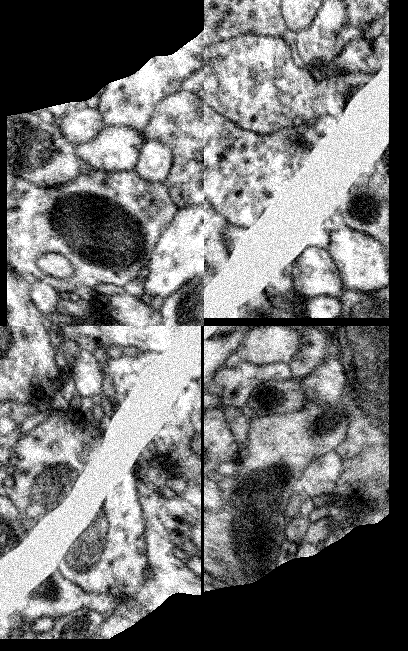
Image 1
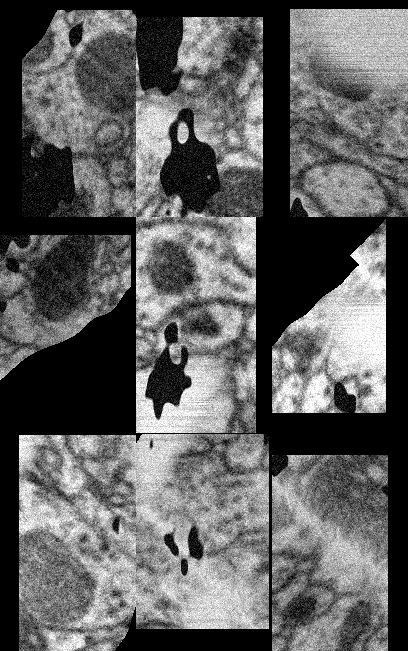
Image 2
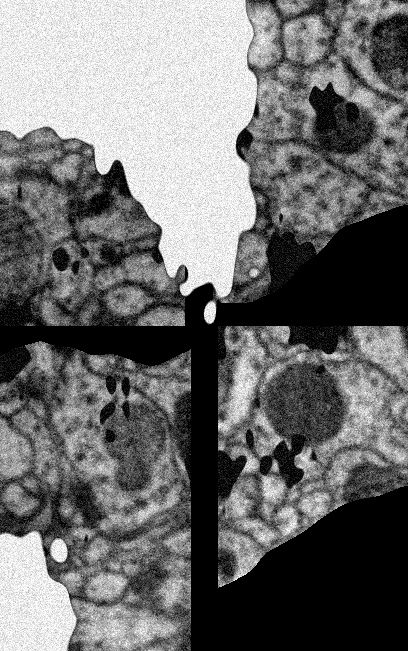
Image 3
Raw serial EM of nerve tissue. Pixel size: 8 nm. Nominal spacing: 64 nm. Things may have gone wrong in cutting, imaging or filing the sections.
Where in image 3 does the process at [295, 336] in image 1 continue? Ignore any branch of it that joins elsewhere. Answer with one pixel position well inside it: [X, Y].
[126, 301]

